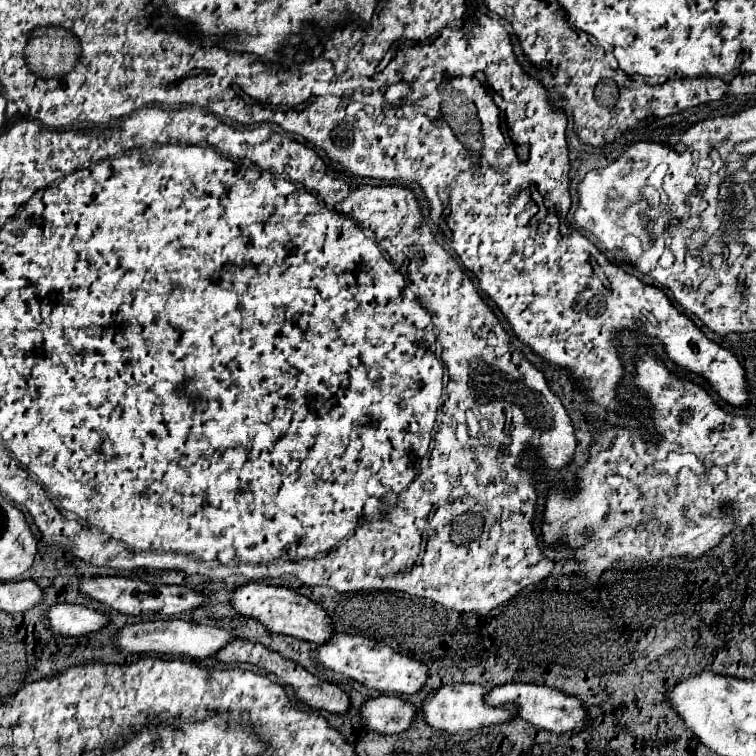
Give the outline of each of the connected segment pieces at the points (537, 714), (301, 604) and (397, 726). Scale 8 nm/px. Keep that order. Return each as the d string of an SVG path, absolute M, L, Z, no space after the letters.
M508 682L508 684L500 684L494 686L490 692L486 692L484 702L488 706L506 706L506 704L514 704L516 706L516 716L514 718L522 718L528 724L534 724L540 730L548 730L548 732L570 732L570 730L582 730L588 720L586 720L586 712L580 706L580 702L568 694L562 694L560 690L548 688L548 686L538 686L538 684L522 684L522 682Z
M250 582L250 584L244 584L232 592L230 606L236 614L264 624L274 634L288 634L288 636L304 638L304 640L314 642L314 644L324 642L324 638L328 638L328 634L334 634L330 618L326 616L326 612L318 604L310 602L306 596L292 592L288 588Z
M398 696L366 700L360 708L360 724L378 734L398 734L410 728L416 708Z

